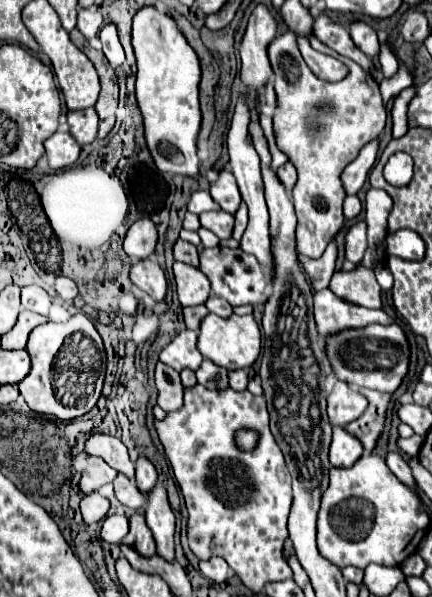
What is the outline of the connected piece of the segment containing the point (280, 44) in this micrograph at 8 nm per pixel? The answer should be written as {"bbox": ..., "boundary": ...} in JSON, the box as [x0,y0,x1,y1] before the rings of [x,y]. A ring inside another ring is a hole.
{"bbox":[269,32,387,258],"boundary":[[[295,32],[279,34],[271,42],[269,60],[275,72],[277,92],[277,108],[273,112],[277,146],[299,174],[299,180],[291,192],[299,218],[297,250],[303,256],[319,258],[345,222],[345,192],[339,174],[349,162],[357,158],[365,144],[379,138],[383,132],[387,118],[383,98],[373,76],[343,56],[337,56],[337,60],[347,64],[349,74],[341,82],[325,82],[313,76],[299,52]]]}

